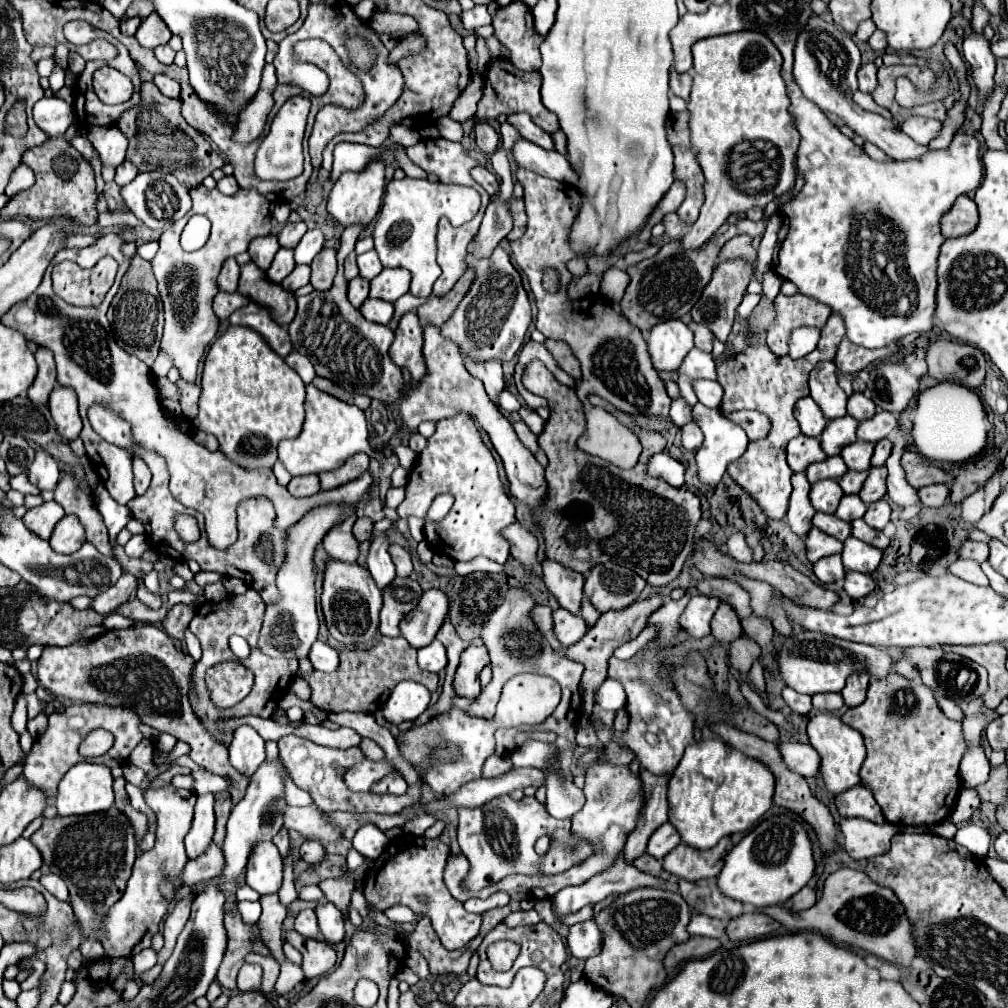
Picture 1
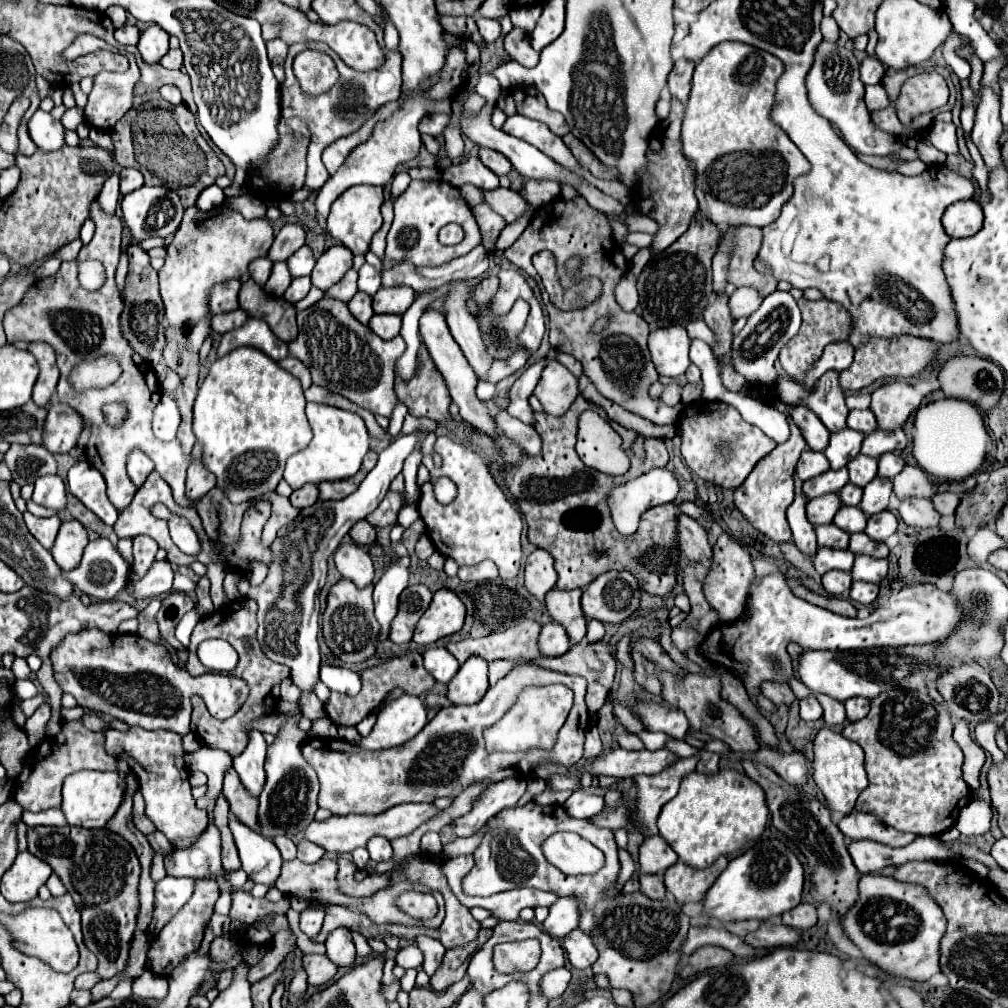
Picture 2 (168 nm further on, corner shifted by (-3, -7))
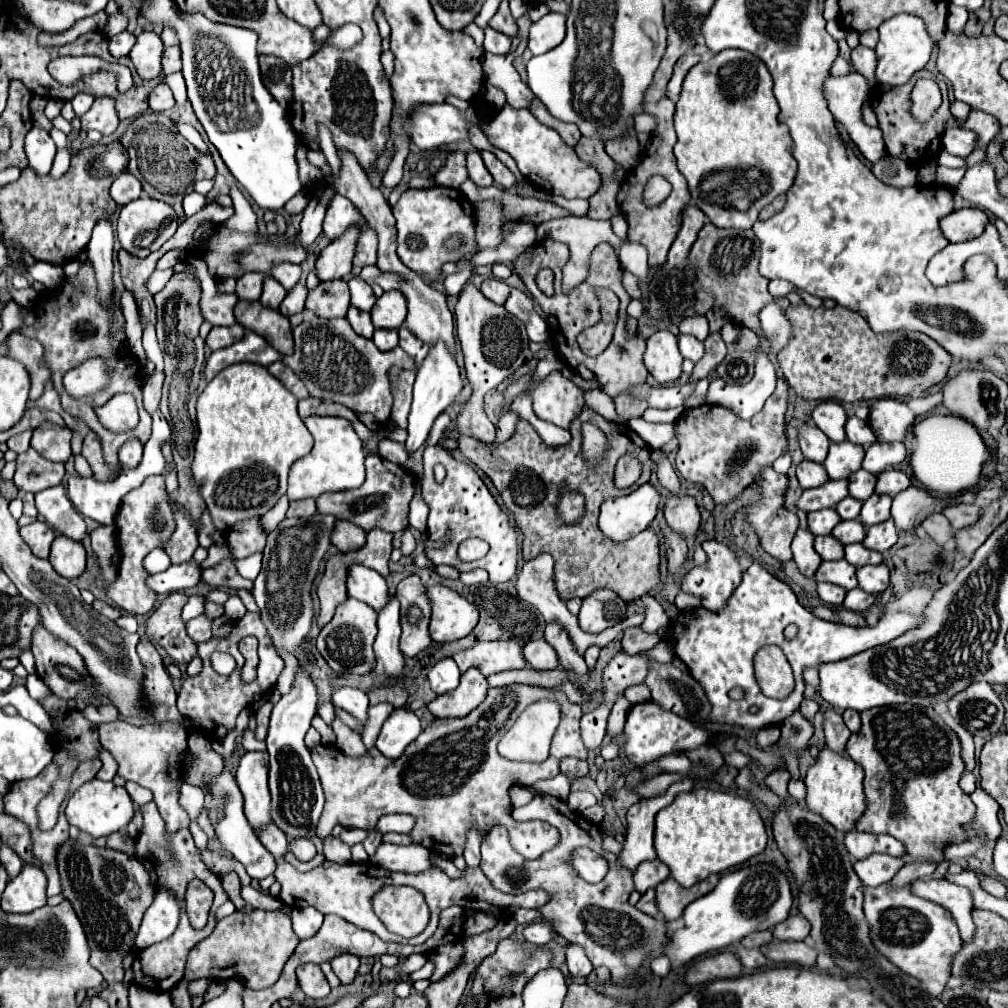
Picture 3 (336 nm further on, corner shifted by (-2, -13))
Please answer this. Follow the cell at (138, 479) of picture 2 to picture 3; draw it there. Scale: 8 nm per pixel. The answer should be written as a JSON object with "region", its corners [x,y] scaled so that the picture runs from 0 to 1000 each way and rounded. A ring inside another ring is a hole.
{"region":[[[127,437],[119,444],[119,460],[125,466],[133,466],[141,456],[141,440],[137,437]]]}

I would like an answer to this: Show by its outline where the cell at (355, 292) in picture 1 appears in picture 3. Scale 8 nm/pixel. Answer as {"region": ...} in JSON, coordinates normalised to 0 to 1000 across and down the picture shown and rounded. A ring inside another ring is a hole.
{"region":[[[347,304],[343,315],[345,315],[345,319],[349,321],[349,325],[351,325],[357,333],[361,333],[361,335],[369,335],[369,331],[371,331],[371,323],[369,323],[369,317],[367,317],[367,312],[365,312],[365,310],[359,310],[359,308]]]}

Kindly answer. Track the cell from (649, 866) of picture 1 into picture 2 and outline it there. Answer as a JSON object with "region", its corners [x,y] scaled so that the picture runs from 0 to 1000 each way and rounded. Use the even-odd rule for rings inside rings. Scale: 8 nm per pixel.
{"region":[[[642,867],[642,869],[634,869],[634,875],[636,875],[636,885],[642,889],[642,891],[648,891],[648,893],[656,893],[660,891],[660,877],[656,875],[654,869],[650,867]]]}

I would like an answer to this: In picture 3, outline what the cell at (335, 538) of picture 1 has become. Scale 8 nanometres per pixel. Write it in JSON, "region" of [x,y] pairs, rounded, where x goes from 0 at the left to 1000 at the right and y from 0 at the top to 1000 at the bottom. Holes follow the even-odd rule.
{"region":[[[351,560],[345,565],[343,583],[345,583],[345,591],[363,597],[371,605],[377,605],[385,597],[383,575],[375,567],[361,563],[357,560]]]}

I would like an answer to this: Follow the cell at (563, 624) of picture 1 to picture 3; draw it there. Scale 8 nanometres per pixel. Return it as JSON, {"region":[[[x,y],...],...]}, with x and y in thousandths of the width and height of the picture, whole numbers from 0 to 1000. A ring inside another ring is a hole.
{"region":[[[526,635],[520,641],[520,653],[530,665],[550,665],[554,663],[554,649],[550,649],[550,643],[540,635]]]}

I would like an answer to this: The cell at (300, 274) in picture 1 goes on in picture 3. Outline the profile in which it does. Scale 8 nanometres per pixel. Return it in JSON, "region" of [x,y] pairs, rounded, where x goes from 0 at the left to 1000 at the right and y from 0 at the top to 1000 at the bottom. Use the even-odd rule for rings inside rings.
{"region":[[[302,282],[292,284],[292,286],[286,290],[286,294],[282,296],[282,300],[278,302],[276,308],[278,308],[282,313],[290,313],[290,312],[294,312],[294,310],[300,310],[300,308],[302,308],[302,302],[304,302],[304,290],[306,290],[306,286],[304,286]]]}

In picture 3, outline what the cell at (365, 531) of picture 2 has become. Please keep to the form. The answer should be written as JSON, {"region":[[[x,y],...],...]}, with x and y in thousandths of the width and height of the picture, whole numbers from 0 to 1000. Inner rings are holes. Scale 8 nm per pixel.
{"region":[[[335,516],[331,528],[329,528],[329,540],[337,548],[351,548],[357,546],[363,538],[363,528],[357,522],[351,522],[349,518]]]}

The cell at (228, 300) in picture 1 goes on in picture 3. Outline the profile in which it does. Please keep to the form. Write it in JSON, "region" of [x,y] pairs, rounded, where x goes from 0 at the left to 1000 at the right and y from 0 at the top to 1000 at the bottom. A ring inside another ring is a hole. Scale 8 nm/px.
{"region":[[[232,321],[232,323],[224,323],[224,325],[210,325],[206,335],[204,335],[204,341],[210,345],[210,347],[218,347],[218,345],[224,345],[232,339],[236,339],[240,333],[242,333],[244,325],[240,321]]]}

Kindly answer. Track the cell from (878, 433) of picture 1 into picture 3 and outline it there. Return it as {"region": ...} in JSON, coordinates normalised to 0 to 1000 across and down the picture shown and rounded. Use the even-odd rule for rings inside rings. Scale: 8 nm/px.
{"region":[[[867,438],[859,446],[855,464],[865,470],[873,470],[881,462],[891,462],[897,454],[899,454],[899,444],[895,438],[883,438],[883,440]]]}

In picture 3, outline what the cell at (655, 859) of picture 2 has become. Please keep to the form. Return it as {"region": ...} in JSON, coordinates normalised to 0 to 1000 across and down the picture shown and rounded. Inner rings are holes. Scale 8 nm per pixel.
{"region":[[[653,851],[647,855],[637,855],[629,863],[629,881],[635,887],[639,887],[643,881],[651,881],[663,869],[665,869],[665,861],[659,855],[655,855]]]}

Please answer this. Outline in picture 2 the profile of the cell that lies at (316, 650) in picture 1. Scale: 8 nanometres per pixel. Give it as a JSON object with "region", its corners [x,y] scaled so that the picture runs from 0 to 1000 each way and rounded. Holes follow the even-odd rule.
{"region":[[[318,661],[318,677],[336,688],[352,690],[358,685],[358,673],[356,669],[338,663],[338,661]]]}

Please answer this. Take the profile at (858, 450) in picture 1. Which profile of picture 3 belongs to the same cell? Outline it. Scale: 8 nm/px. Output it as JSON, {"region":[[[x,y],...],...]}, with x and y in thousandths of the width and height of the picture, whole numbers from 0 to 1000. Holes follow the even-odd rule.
{"region":[[[851,466],[849,470],[843,470],[841,474],[843,478],[843,492],[849,496],[861,496],[867,490],[867,480],[869,480],[869,472],[863,470],[861,466]]]}

